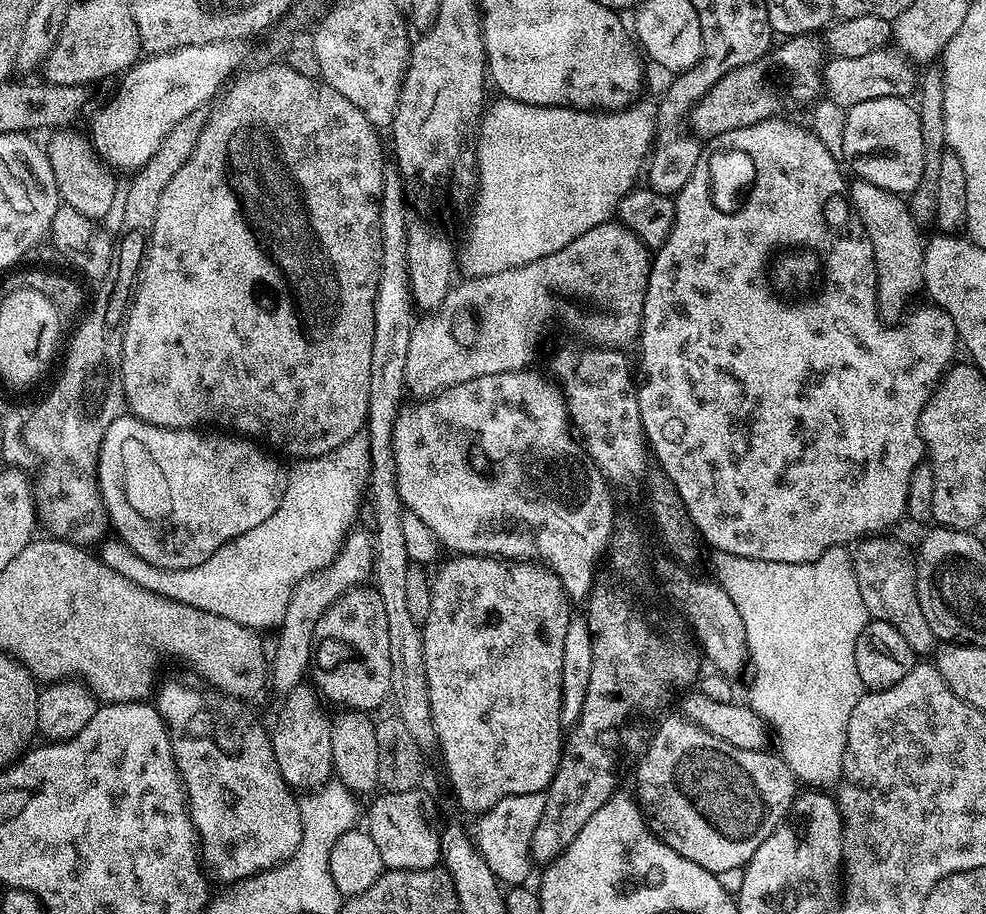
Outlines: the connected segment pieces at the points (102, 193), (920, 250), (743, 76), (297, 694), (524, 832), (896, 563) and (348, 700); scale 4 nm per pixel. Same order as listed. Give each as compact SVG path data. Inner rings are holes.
M56 130L49 135L52 137L49 138L48 144L46 143L46 151L48 153L48 161L50 162L50 170L54 170L54 182L58 186L58 194L61 201L74 206L74 210L78 210L78 214L86 214L86 218L101 221L106 214L106 210L110 209L115 190L118 187L118 181L116 181L115 176L117 173L106 167L105 161L97 154L96 147L85 133L83 136L80 132L72 131Z
M853 179L850 184L850 203L857 220L864 227L874 254L876 306L879 315L888 322L899 321L904 307L916 295L921 295L924 286L925 241L920 240L921 229L910 214L905 197L898 192L882 190L882 186L874 186L874 182Z
M789 36L784 45L773 47L767 56L758 58L746 66L730 70L721 80L714 82L710 90L698 101L690 113L690 124L696 127L695 135L700 138L721 136L730 130L754 126L763 120L773 119L777 115L780 95L787 88L800 88L804 96L819 89L822 84L822 65L826 55L816 42L817 37Z
M301 682L283 697L280 713L276 716L276 725L270 728L274 758L278 762L278 770L282 770L282 778L293 790L314 790L325 783L333 775L331 758L331 726L330 716L324 713L325 705L315 687Z
M544 792L518 794L502 798L489 812L479 813L474 831L474 843L477 850L486 858L486 866L495 874L496 879L504 886L524 886L529 883L528 875L532 872L532 839L538 818L546 807Z
M871 534L855 545L852 552L852 569L858 582L858 594L862 594L862 602L866 602L866 610L871 619L894 626L894 630L898 630L898 634L902 634L904 641L910 645L912 652L931 653L937 647L938 641L930 622L926 622L926 614L922 614L922 606L916 597L916 562L913 549L908 549L902 541L888 535L892 534Z
M353 586L347 592L342 593L340 597L322 614L318 626L314 630L314 667L311 669L310 676L313 676L315 687L319 695L325 701L333 700L336 704L344 704L345 709L371 710L376 708L383 700L387 701L390 696L390 641L388 641L390 629L386 623L386 606L382 606L382 594L378 594L375 587L372 586Z

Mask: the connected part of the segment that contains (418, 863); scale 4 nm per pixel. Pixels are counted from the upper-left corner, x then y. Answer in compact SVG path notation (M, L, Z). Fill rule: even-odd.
M423 787L401 792L384 792L368 808L366 831L378 846L385 869L426 870L441 863L441 825L436 825L436 804Z

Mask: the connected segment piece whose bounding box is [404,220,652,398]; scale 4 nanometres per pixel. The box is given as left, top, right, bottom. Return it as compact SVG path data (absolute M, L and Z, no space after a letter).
M611 220L594 226L545 258L499 271L498 274L463 279L462 284L451 287L439 308L421 315L412 328L404 387L409 393L413 392L413 397L427 398L486 374L523 372L535 358L536 347L551 332L581 340L584 346L596 350L627 349L627 344L635 345L640 338L645 290L651 269L650 250L639 236L620 222Z

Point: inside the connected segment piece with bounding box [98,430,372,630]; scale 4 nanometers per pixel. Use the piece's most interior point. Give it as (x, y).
(250, 579)

